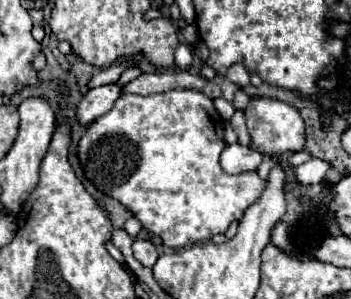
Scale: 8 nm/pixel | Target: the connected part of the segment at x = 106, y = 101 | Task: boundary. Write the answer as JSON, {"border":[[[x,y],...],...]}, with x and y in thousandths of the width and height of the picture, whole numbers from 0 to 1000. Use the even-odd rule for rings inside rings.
{"border":[[[336,278],[285,284],[285,291],[256,298],[222,351],[222,405],[239,418],[262,411],[285,385],[308,378],[342,318],[348,318],[348,284]]]}

